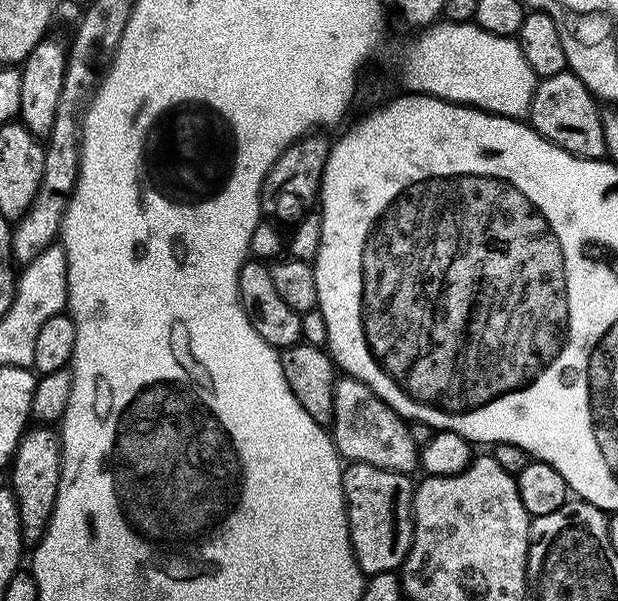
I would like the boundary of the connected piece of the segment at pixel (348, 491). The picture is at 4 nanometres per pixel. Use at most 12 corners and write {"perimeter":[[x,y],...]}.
{"perimeter":[[349,463],[344,505],[365,577],[396,572],[412,545],[414,484]]}

